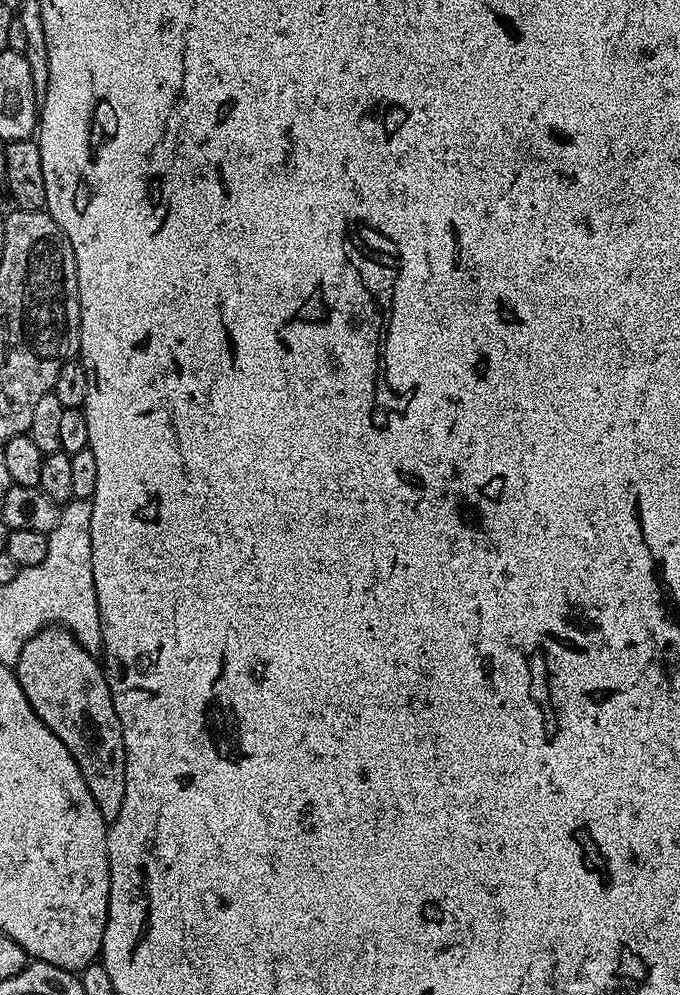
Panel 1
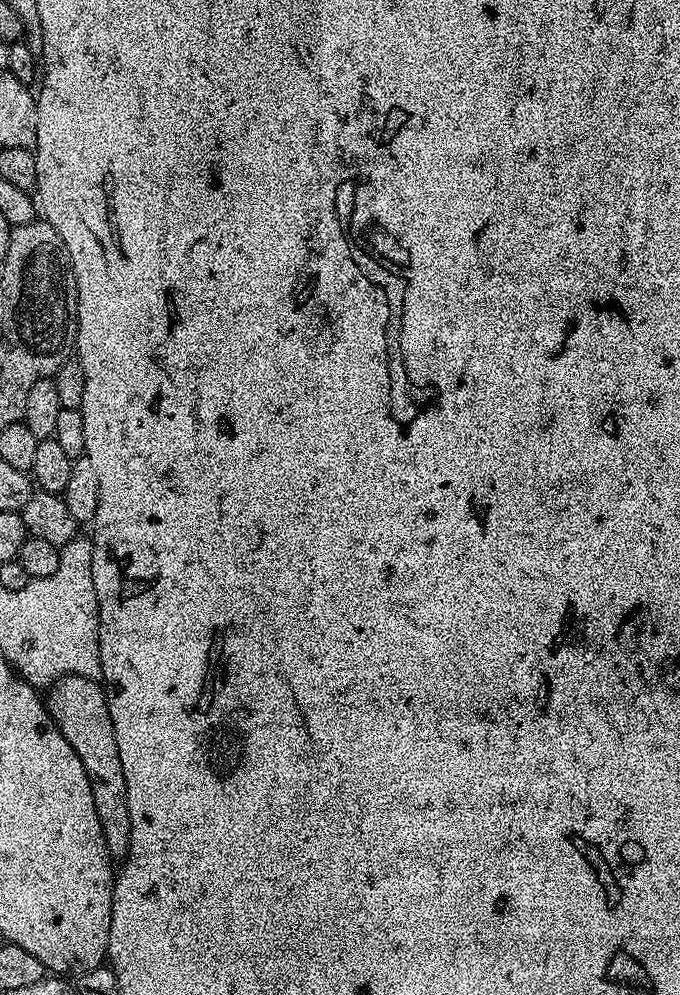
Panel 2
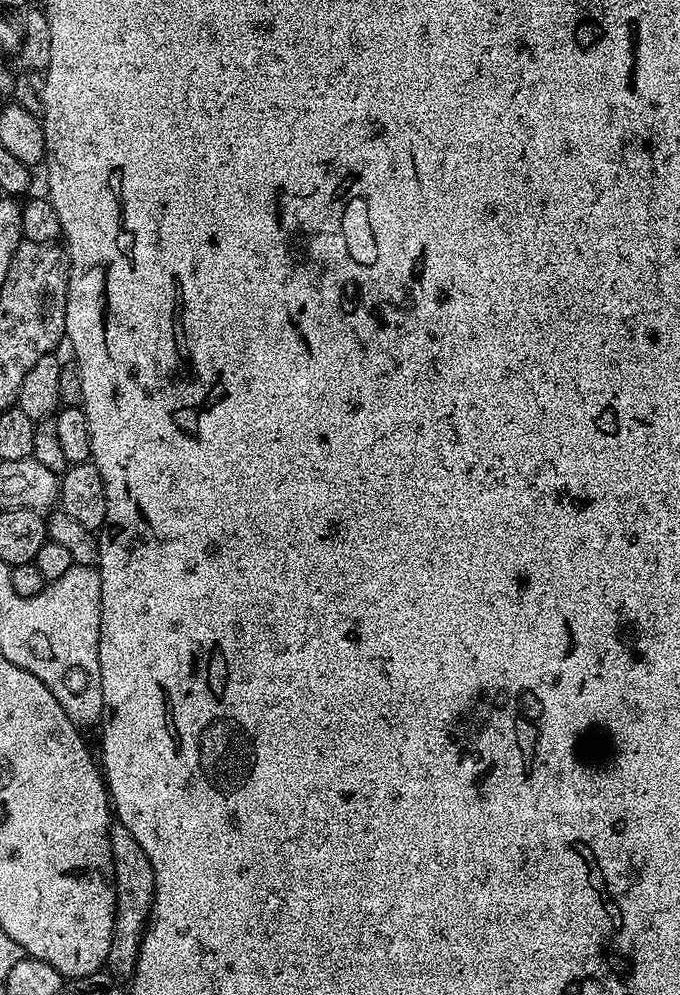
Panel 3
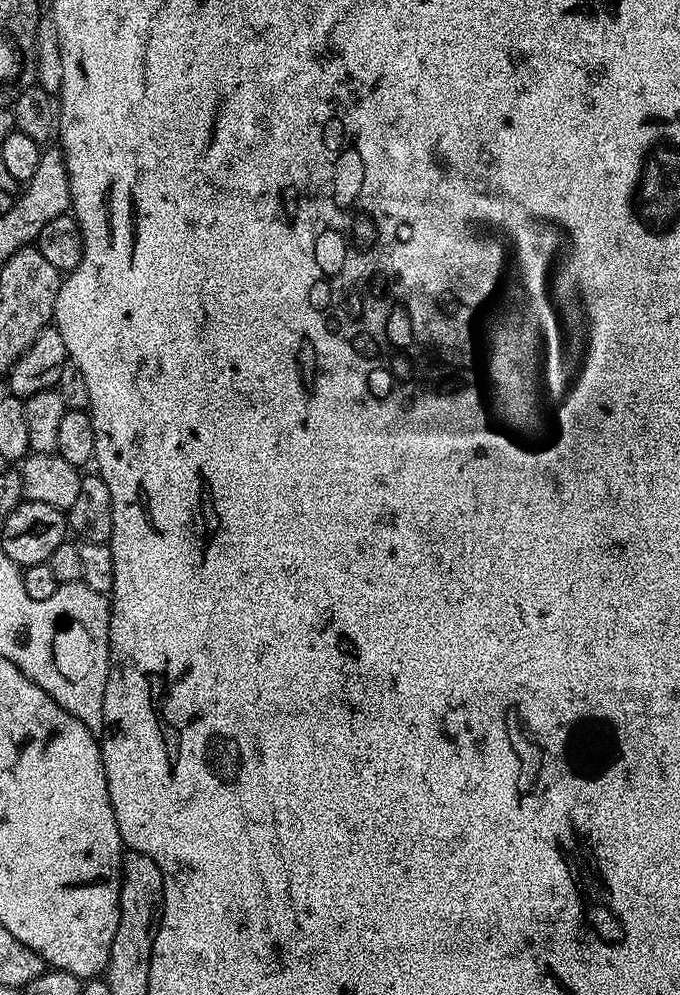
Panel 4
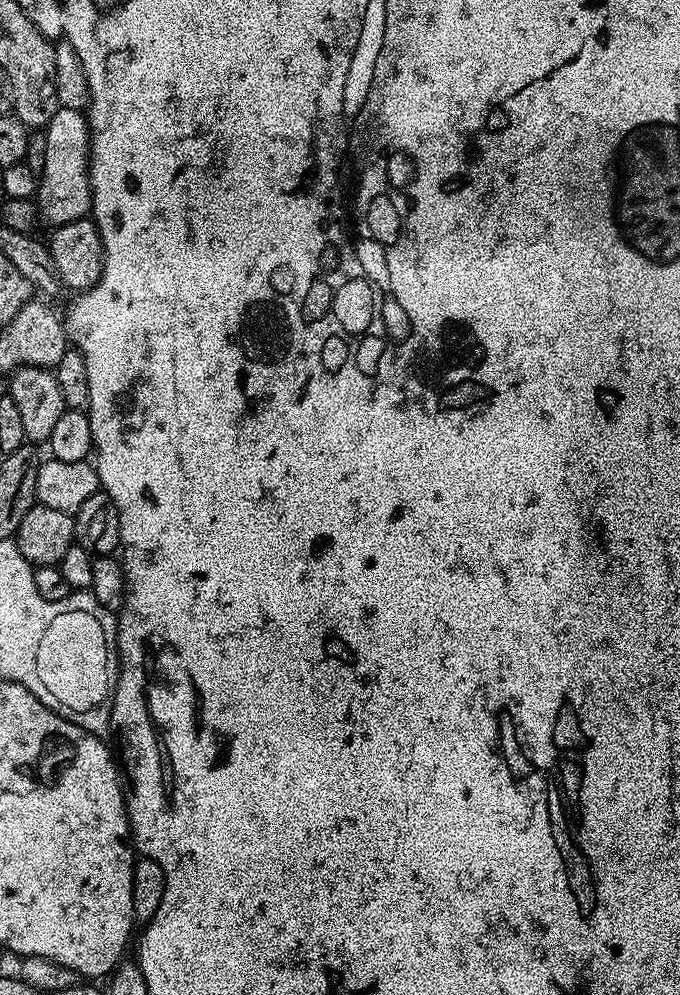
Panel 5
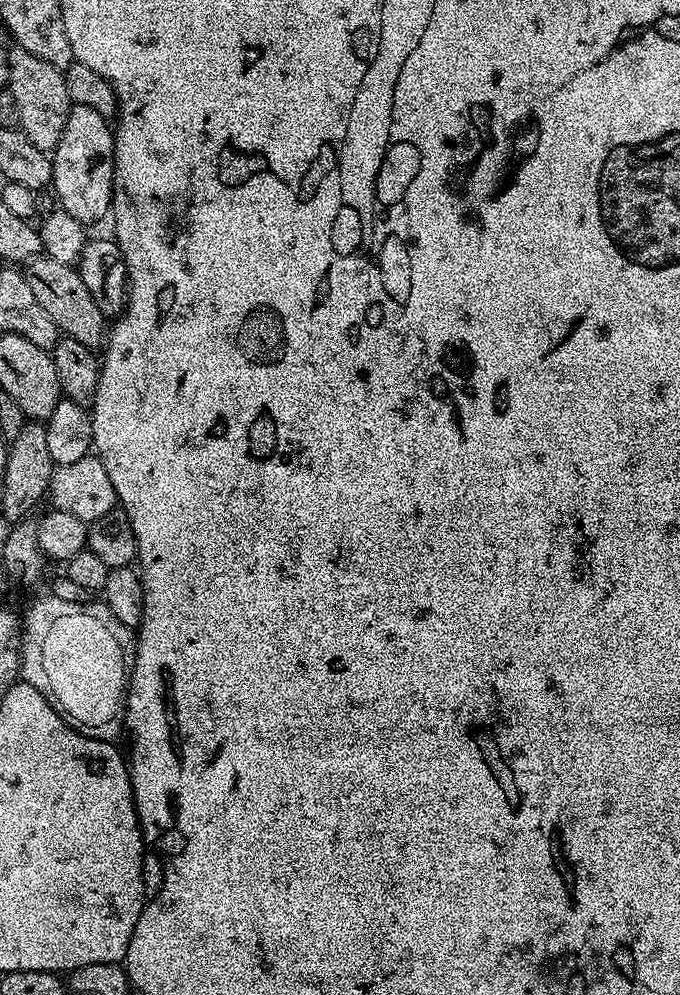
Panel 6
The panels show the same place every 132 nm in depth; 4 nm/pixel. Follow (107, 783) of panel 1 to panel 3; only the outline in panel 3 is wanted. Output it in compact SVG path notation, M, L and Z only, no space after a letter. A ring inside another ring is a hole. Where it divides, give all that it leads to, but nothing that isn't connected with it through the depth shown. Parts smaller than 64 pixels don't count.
M119 822L113 823L110 830L110 854L116 887L116 917L106 968L117 978L128 978L136 970L140 943L148 926L148 917L152 915L152 899L156 883L150 858L146 858L146 850L138 846L134 834L130 834L130 830L126 830L126 826L122 826Z

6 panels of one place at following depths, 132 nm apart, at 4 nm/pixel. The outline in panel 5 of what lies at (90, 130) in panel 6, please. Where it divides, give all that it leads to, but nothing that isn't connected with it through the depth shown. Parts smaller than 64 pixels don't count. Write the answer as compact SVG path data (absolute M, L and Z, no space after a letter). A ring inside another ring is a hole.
M57 107L42 132L46 142L46 162L38 179L38 212L59 226L66 222L83 220L92 210L92 187L88 177L88 157L92 134L88 131L88 118L84 112Z

